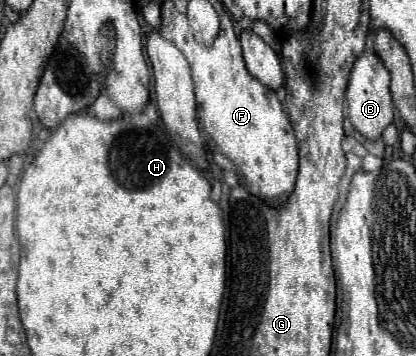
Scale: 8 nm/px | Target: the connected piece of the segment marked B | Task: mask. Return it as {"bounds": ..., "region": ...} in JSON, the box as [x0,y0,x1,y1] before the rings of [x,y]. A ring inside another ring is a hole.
{"bounds":[347,54,393,140],"region":[[[361,54],[353,66],[347,88],[347,110],[355,130],[367,140],[379,140],[381,132],[393,122],[393,104],[389,94],[389,72],[375,54]]]}

